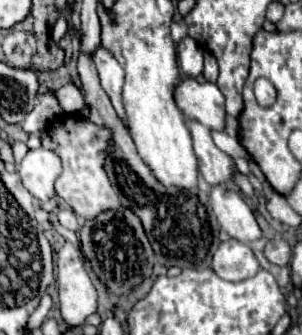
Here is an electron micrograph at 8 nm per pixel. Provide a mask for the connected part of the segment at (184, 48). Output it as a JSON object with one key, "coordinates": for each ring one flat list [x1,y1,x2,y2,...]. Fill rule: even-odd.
{"coordinates":[[192,37,178,43,178,63,188,77,198,77,202,73,202,47]]}

